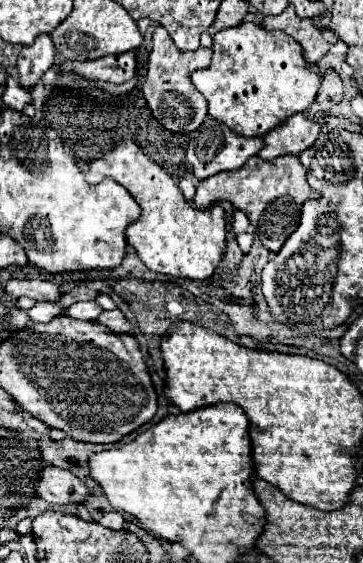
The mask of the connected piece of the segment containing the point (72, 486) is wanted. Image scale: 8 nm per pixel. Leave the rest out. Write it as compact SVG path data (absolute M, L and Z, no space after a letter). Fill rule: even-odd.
M46 465L40 471L38 481L38 497L46 499L48 503L54 503L58 507L70 507L80 505L90 495L86 483L82 479L70 475L66 469L58 469L52 465Z

